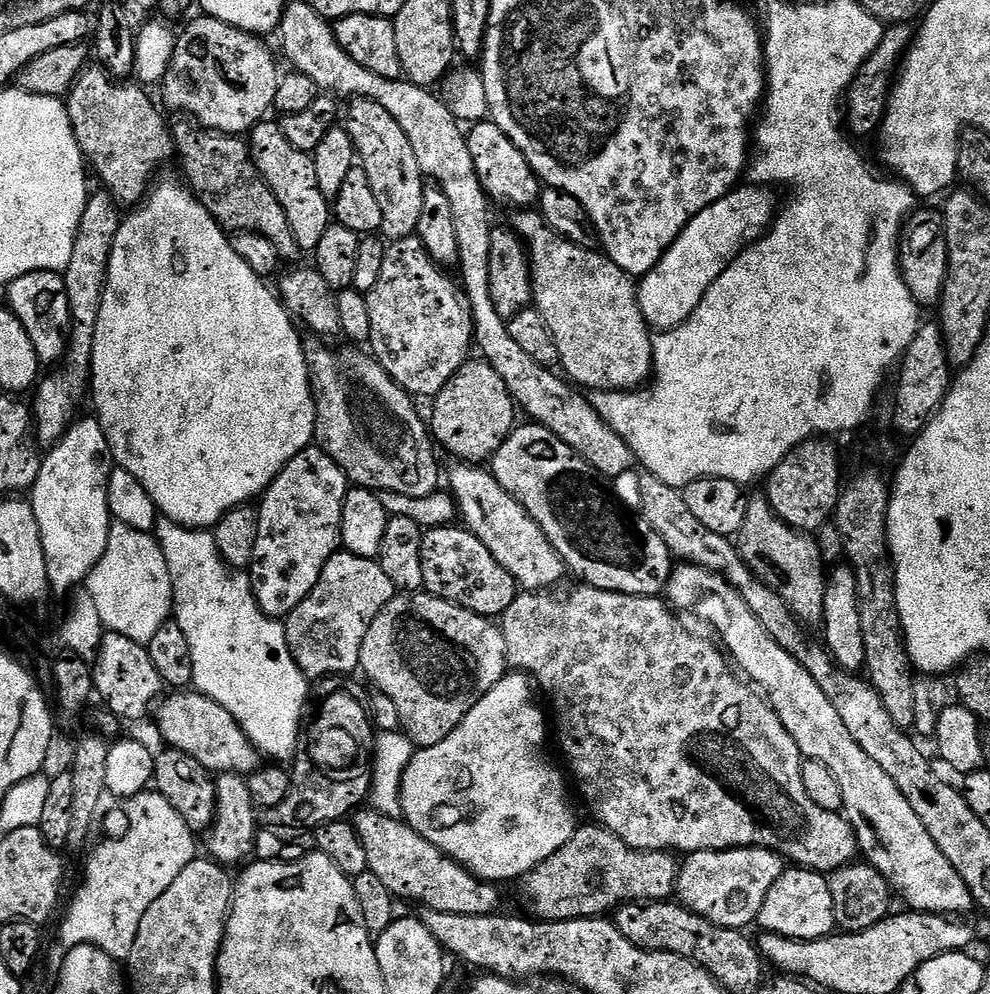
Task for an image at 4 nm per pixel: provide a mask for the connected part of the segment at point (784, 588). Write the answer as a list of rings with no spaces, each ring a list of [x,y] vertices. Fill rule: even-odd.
[[[753,495],[748,501],[742,530],[736,533],[734,543],[746,566],[750,566],[761,582],[769,584],[789,604],[801,625],[819,625],[823,621],[826,563],[815,535],[792,528],[763,495]]]

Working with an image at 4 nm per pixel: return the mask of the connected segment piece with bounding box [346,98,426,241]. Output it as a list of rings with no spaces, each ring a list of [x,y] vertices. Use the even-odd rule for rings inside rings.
[[[356,98],[349,104],[352,105],[346,108],[346,127],[356,147],[359,167],[366,170],[366,178],[370,178],[370,186],[382,210],[380,232],[389,241],[416,235],[426,177],[410,147],[410,138],[406,138],[402,126],[398,126],[378,102]]]

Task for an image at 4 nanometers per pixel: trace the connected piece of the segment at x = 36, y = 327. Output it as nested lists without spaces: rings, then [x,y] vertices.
[[[35,272],[13,280],[7,285],[7,307],[26,326],[26,334],[30,334],[30,342],[34,342],[34,350],[38,350],[41,365],[59,365],[68,354],[68,336],[72,332],[70,318],[70,302],[66,298],[64,277],[58,272]]]

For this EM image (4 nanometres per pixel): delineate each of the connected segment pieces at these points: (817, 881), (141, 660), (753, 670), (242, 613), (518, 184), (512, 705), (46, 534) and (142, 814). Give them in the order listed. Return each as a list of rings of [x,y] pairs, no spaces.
[[[799,866],[785,867],[778,882],[770,886],[770,894],[766,894],[766,902],[762,902],[756,924],[765,932],[782,932],[795,940],[820,940],[833,935],[836,919],[828,876]]]
[[[105,631],[104,637],[102,638],[102,646],[98,650],[98,654],[92,664],[92,677],[96,683],[95,695],[99,699],[100,696],[104,699],[103,707],[107,711],[114,713],[121,722],[142,719],[147,714],[148,707],[150,707],[150,712],[150,709],[162,696],[162,691],[160,692],[160,688],[162,689],[162,681],[158,670],[154,670],[154,662],[150,662],[150,654],[148,653],[147,647],[117,632]]]
[[[684,562],[673,567],[666,600],[680,614],[687,608],[696,608],[702,619],[716,627],[719,643],[726,649],[731,663],[763,693],[778,718],[782,718],[782,726],[786,726],[790,738],[794,738],[801,757],[805,761],[816,760],[824,764],[826,770],[834,774],[842,790],[842,812],[856,831],[859,851],[863,859],[886,878],[893,893],[899,899],[901,896],[914,912],[968,914],[964,912],[973,910],[974,903],[966,882],[954,866],[950,866],[946,854],[938,850],[938,842],[930,838],[926,826],[922,826],[922,818],[914,814],[894,778],[890,778],[890,774],[886,774],[886,770],[854,742],[838,710],[834,710],[830,698],[822,694],[822,686],[818,686],[804,667],[766,634],[762,622],[758,622],[750,606],[746,606],[727,580],[708,568]]]
[[[160,518],[156,521],[154,535],[162,546],[162,554],[166,554],[166,566],[170,570],[174,623],[182,626],[182,634],[186,634],[186,642],[190,642],[195,691],[230,710],[230,714],[234,714],[244,733],[252,740],[252,745],[265,757],[272,756],[268,758],[276,762],[291,761],[302,744],[300,719],[304,716],[304,703],[308,700],[310,684],[290,654],[283,623],[265,616],[254,600],[251,575],[244,570],[233,571],[229,568],[211,531],[181,528],[172,520]]]
[[[485,118],[479,123],[473,123],[467,129],[470,155],[474,158],[474,166],[478,170],[478,178],[488,191],[493,201],[501,200],[504,204],[516,204],[517,209],[528,210],[539,201],[542,193],[542,181],[536,171],[526,162],[522,150],[502,134],[502,130],[491,119]]]
[[[519,670],[509,671],[472,707],[470,714],[466,714],[466,718],[462,718],[460,725],[446,738],[442,738],[442,742],[429,748],[413,751],[410,766],[406,766],[406,774],[402,778],[400,797],[404,811],[403,819],[414,831],[422,834],[422,838],[434,842],[434,846],[438,846],[438,850],[442,850],[451,860],[457,860],[469,872],[473,872],[479,880],[489,882],[519,881],[530,870],[534,870],[534,866],[538,866],[546,858],[550,858],[550,854],[554,854],[562,846],[566,846],[566,842],[570,842],[570,838],[578,827],[578,819],[576,820],[575,814],[572,813],[572,804],[568,801],[568,788],[564,785],[565,773],[563,771],[560,773],[548,761],[548,752],[544,749],[544,743],[547,742],[548,736],[550,740],[550,720],[546,712],[546,717],[544,717],[543,710],[535,704],[535,695],[537,696],[537,693],[534,691],[533,681],[525,673]]]
[[[95,418],[77,419],[40,461],[40,473],[30,490],[30,499],[38,530],[42,530],[42,550],[46,550],[48,583],[53,593],[79,589],[106,550],[114,523],[108,509],[108,479],[113,467],[106,434]]]
[[[142,791],[127,801],[126,809],[132,820],[129,833],[117,840],[105,839],[104,844],[93,850],[88,869],[84,872],[84,881],[68,908],[68,917],[60,924],[60,940],[65,949],[89,944],[110,954],[110,958],[117,962],[127,961],[130,950],[134,950],[134,938],[138,938],[138,926],[142,926],[146,910],[150,910],[152,903],[166,894],[166,886],[172,885],[174,878],[178,878],[178,874],[182,874],[182,870],[186,870],[186,866],[190,866],[190,862],[198,856],[197,837],[192,828],[182,822],[182,814],[178,814],[160,792]]]

